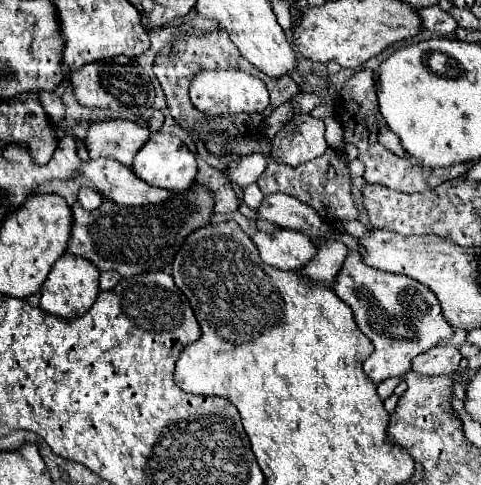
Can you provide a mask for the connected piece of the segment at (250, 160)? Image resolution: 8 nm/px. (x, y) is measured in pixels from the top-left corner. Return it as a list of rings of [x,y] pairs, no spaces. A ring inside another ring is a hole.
[[[263,153],[247,155],[239,161],[239,165],[229,167],[229,181],[237,183],[241,189],[249,183],[255,183],[259,175],[263,173],[263,167],[267,167],[267,157]]]

